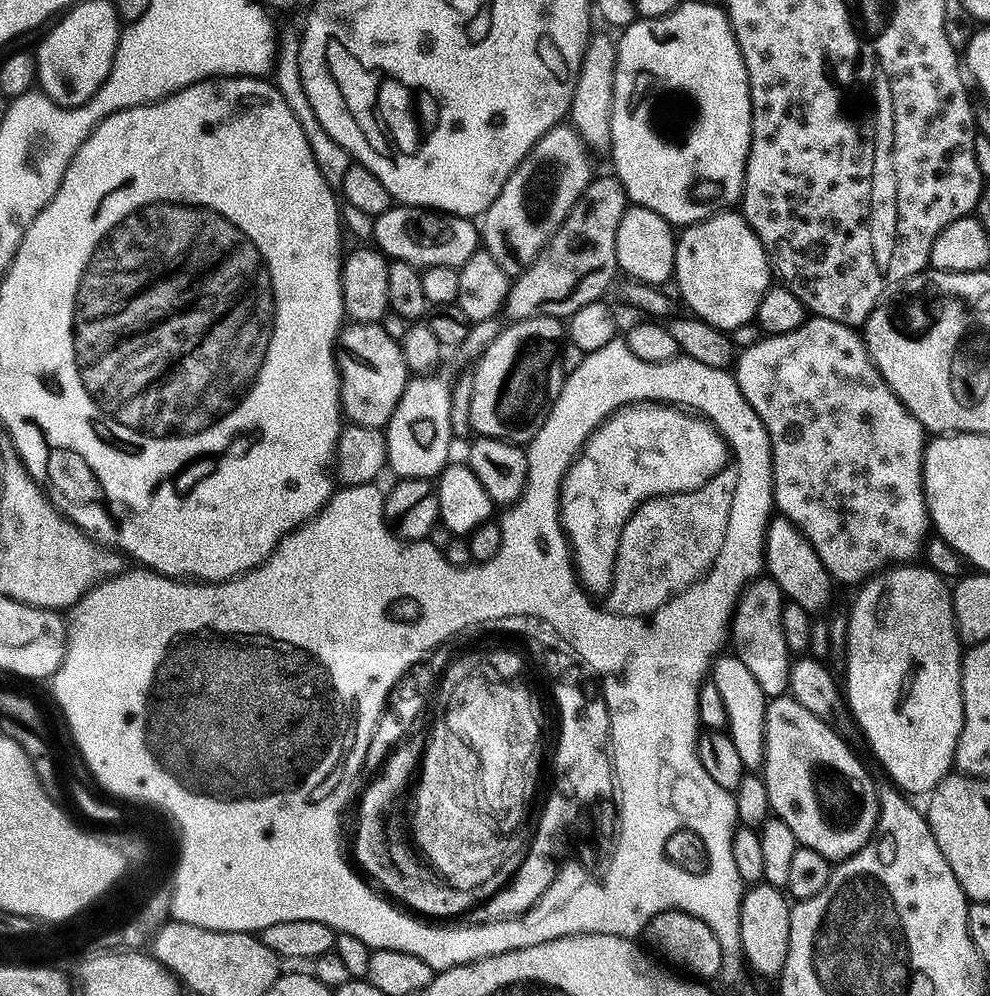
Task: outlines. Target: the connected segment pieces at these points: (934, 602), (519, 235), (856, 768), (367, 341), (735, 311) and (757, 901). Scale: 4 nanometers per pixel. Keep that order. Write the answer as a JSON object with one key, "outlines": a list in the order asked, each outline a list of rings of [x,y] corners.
{"outlines":[[[[909,562],[881,570],[859,585],[860,593],[852,600],[848,613],[848,672],[846,679],[846,708],[856,719],[858,727],[864,731],[876,760],[885,768],[887,779],[905,794],[912,792],[931,793],[932,789],[953,771],[956,758],[956,743],[964,725],[964,703],[962,702],[962,682],[960,681],[960,661],[962,641],[956,631],[956,619],[952,609],[952,588],[932,568],[919,568],[919,563]]],[[[561,122],[550,129],[534,147],[522,158],[522,162],[512,171],[510,178],[502,186],[498,198],[482,213],[482,244],[490,255],[504,268],[512,270],[515,264],[527,266],[544,249],[548,239],[562,226],[565,218],[580,203],[588,184],[594,179],[590,149],[572,127],[571,123]]],[[[792,695],[769,699],[764,727],[764,766],[762,775],[770,806],[778,819],[794,830],[797,845],[818,850],[829,862],[839,862],[855,854],[876,831],[880,802],[873,777],[868,777],[864,764],[848,749],[837,729],[822,718],[810,714]]],[[[349,323],[340,330],[336,366],[340,370],[340,402],[343,415],[351,423],[371,428],[383,429],[388,425],[394,414],[394,406],[398,406],[398,398],[402,398],[410,379],[397,340],[390,338],[379,323]]],[[[736,210],[713,212],[705,220],[687,225],[677,235],[674,258],[674,285],[688,307],[685,309],[729,334],[755,321],[758,302],[770,286],[768,255],[762,242],[743,215],[732,211]]],[[[766,883],[751,885],[745,891],[740,907],[740,951],[749,969],[753,968],[760,976],[779,977],[786,966],[786,954],[790,950],[790,900],[781,889]]]]}

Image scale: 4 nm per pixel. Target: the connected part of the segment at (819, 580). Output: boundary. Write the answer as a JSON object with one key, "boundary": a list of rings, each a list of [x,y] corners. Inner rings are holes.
{"boundary":[[[782,515],[768,521],[768,532],[764,536],[764,568],[785,597],[802,606],[802,610],[819,614],[833,603],[833,576],[827,572],[826,566],[822,566],[818,554],[814,554],[814,546],[810,546],[805,536]]]}

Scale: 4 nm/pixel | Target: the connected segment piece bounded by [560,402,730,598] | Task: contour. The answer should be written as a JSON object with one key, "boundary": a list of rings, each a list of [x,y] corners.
{"boundary":[[[659,402],[626,404],[599,424],[580,455],[568,467],[560,487],[560,522],[564,525],[574,567],[585,589],[596,598],[611,592],[620,535],[639,504],[646,503],[653,496],[669,496],[700,488],[717,476],[729,459],[730,449],[715,427],[699,415],[676,406]]]}

